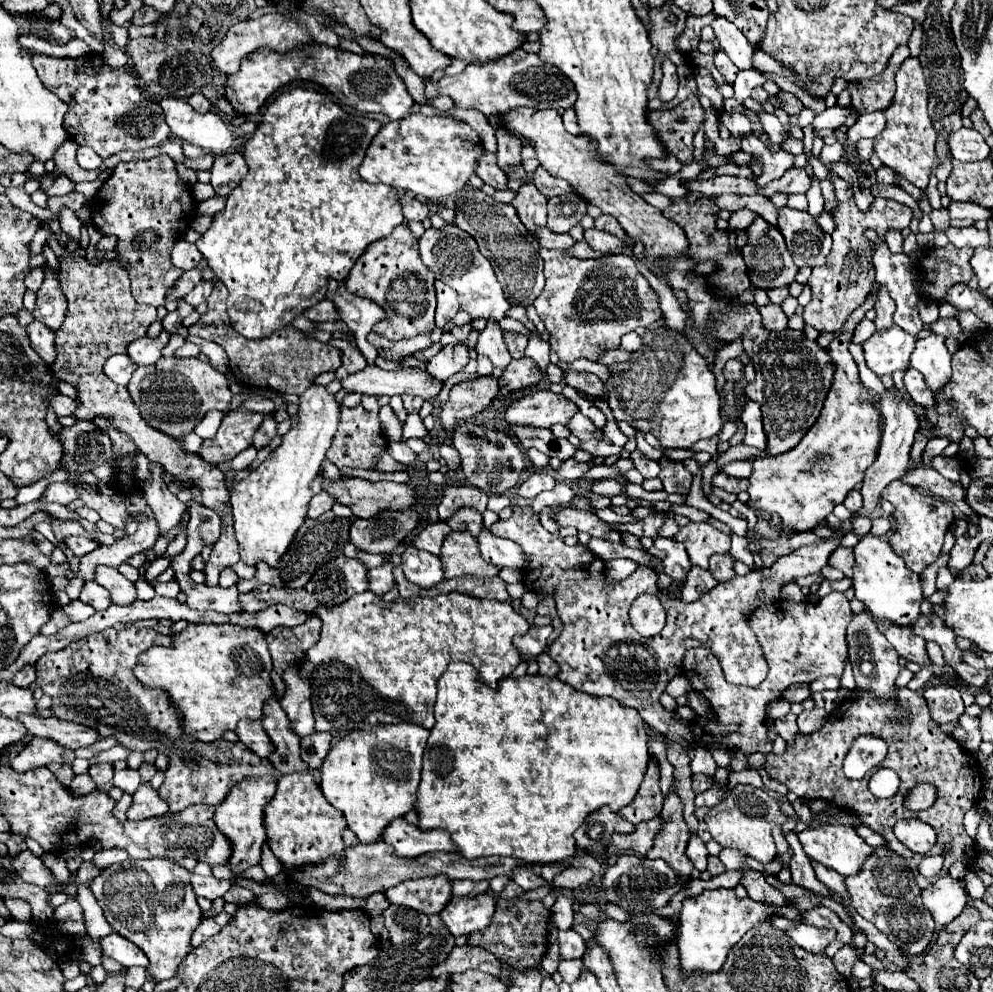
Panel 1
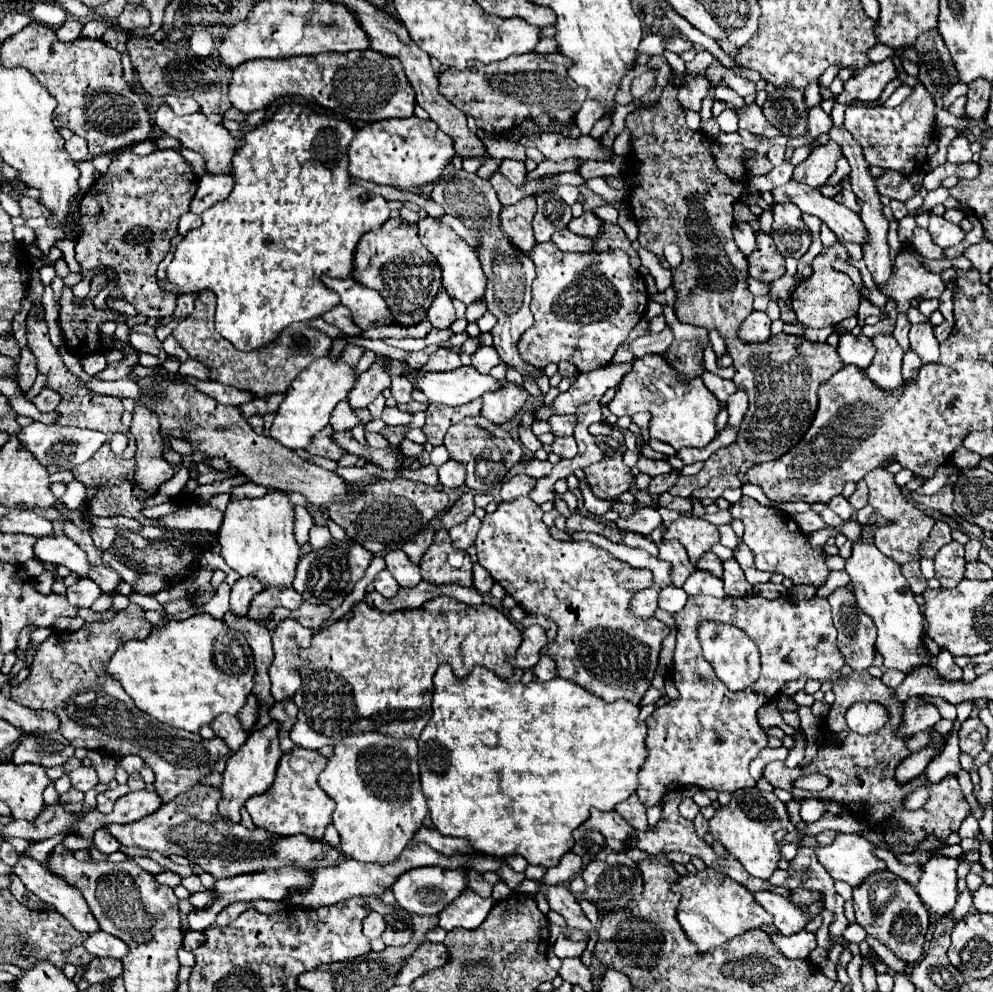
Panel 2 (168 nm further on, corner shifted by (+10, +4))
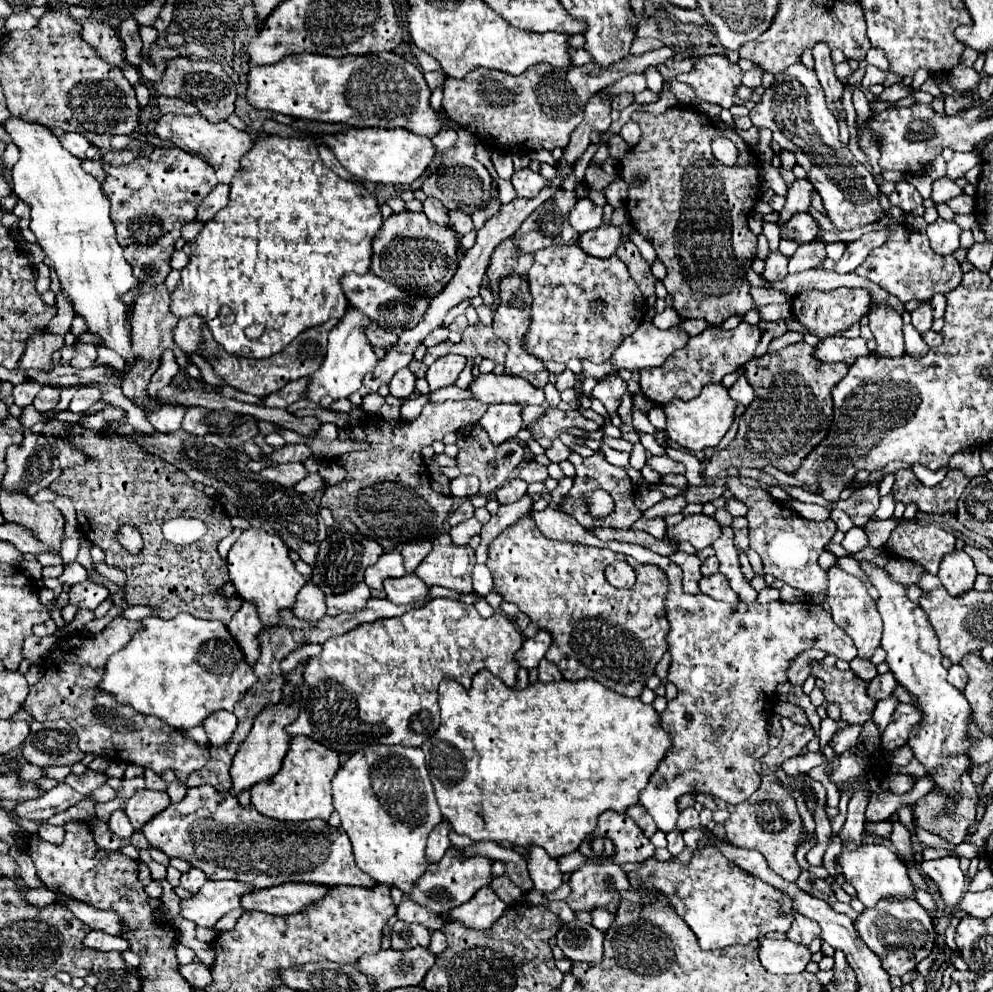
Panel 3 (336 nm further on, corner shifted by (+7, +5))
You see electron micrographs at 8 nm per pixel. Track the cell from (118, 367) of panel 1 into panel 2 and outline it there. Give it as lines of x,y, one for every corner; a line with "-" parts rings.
91,353
87,357
81,357
81,367
87,375
95,375
107,367
107,359
103,353

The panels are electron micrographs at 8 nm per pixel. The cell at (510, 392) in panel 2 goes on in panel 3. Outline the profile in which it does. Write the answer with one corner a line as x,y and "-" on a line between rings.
492,404
480,420
480,426
488,432
494,444
516,438
522,424
522,406
520,404

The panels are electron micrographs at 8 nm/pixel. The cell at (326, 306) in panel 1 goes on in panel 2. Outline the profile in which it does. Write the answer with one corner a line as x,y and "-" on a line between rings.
337,305
335,309
331,309
331,313
325,313
323,321
329,325
335,325
337,329
341,329
345,335
351,335
351,337
359,337
363,333
363,329
355,325
351,311
343,305

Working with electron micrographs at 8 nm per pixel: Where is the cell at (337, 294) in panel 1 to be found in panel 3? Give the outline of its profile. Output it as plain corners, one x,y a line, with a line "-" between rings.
372,272
368,274
346,274
342,276
340,280
342,284
342,290
348,298
350,304
354,304
354,308
358,308
360,312
366,312
368,318
372,318
376,324
384,326
384,328
394,328
394,332
402,332
404,328
410,328
410,326
416,326
422,316
424,316
424,310
428,306
428,298
418,298
418,296
410,296
408,292
404,292
402,288
394,286
394,284
388,284
386,280
374,276

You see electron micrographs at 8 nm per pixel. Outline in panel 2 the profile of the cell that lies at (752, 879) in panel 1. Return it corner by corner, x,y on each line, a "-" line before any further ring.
755,893
755,899
773,915
773,925
783,935
793,935
797,931
803,931
805,925
809,923
809,917
805,913
799,913
799,909
791,901
783,901
783,897
779,895

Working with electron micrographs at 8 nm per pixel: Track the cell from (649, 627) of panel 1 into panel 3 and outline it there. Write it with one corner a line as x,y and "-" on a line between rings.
546,508
542,512
532,510
534,522
538,530
552,540
564,540
564,542
576,542
576,544
588,544
588,546
598,546
598,548
608,548
626,556
632,556
638,562
644,564
654,564
666,572
670,590
666,596
666,618
670,622
670,634
668,634
668,650
672,654
672,664
668,670
668,680
676,684
678,696
668,702
666,710
662,712
662,722
660,726
670,734
672,738
672,748
666,752
662,762
658,764
656,772
650,776
650,784
646,790
640,792
640,804
648,810
648,814
654,818
658,828
662,832
670,832
676,828
678,820
678,810
674,810
674,804
678,796
682,794
712,794
726,804
740,804
748,800
760,786
760,778
754,770
754,760
764,756
768,752
768,720
772,712
762,712
762,700
770,700
772,692
776,690
778,684
788,682
788,668
790,662
800,656
804,650
810,648
820,648
826,654
832,654
840,660
854,660
856,658
856,648
842,632
830,612
826,612
820,604
814,602
782,602
774,600
768,604
760,602
738,602
734,608
732,604
712,600
706,594
684,594
682,592
682,580
678,570
670,570
674,562
670,558
654,554
652,550
640,546
640,544
622,544
622,542
602,542
594,534
590,534
586,528
582,528
574,516
556,510
556,508

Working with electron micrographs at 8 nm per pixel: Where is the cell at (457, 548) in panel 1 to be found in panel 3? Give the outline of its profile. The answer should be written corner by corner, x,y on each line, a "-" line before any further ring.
440,534
430,554
416,568
416,576
428,586
444,586
466,594
472,592
474,564
474,550
470,546
458,546
448,534

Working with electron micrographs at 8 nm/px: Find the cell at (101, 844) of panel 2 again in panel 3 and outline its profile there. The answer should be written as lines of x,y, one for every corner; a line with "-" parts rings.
124,810
112,812
112,816
110,816
110,820
108,820
108,828
110,828
110,832
112,832
116,838
122,838
122,840
124,840
124,838
130,838
132,832
134,832
134,828
132,828
128,816
124,814

